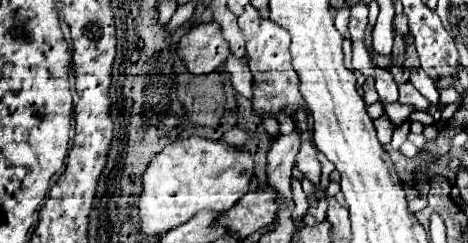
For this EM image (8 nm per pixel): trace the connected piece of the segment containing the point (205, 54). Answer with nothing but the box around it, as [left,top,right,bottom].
[175,22,229,74]

